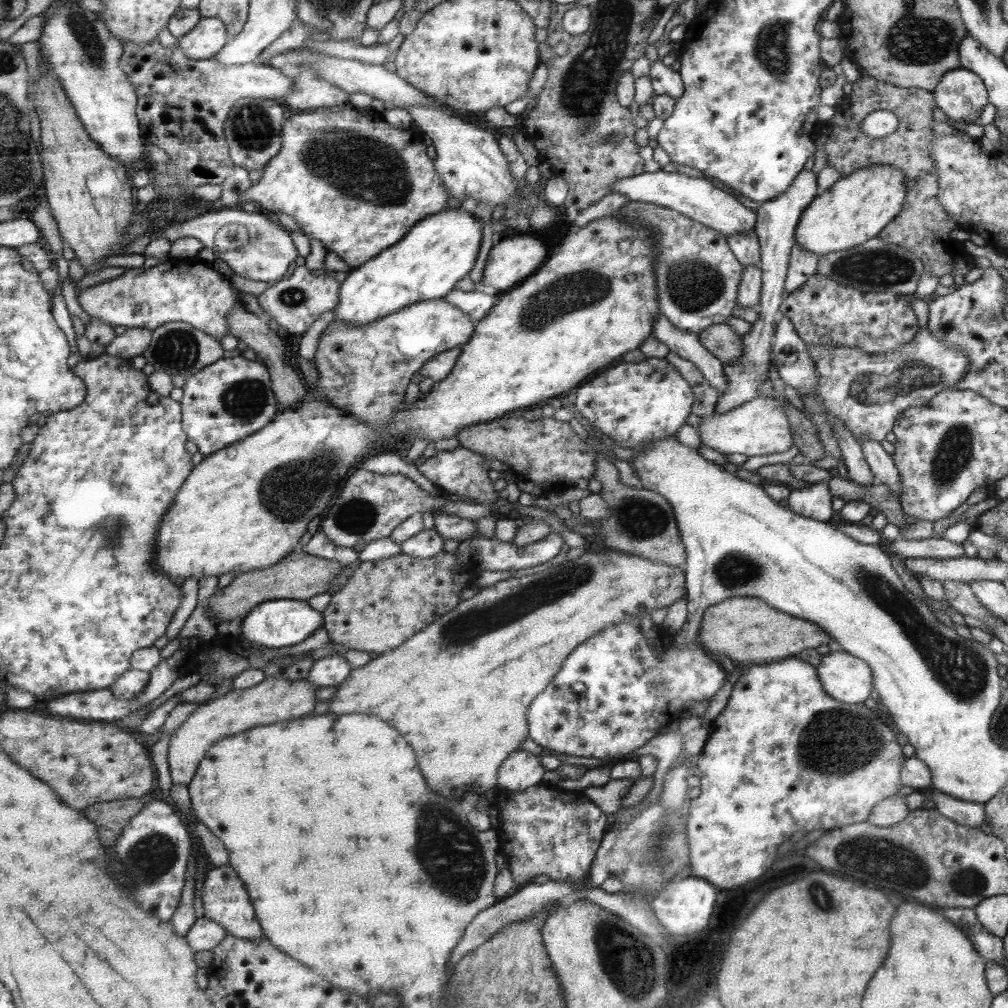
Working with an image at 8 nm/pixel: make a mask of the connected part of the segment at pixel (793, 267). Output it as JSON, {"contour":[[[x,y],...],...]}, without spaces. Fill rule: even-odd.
{"contour":[[[794,243],[791,248],[788,273],[786,274],[786,283],[784,285],[785,294],[789,294],[797,290],[816,273],[818,256],[806,251],[799,245]]]}

